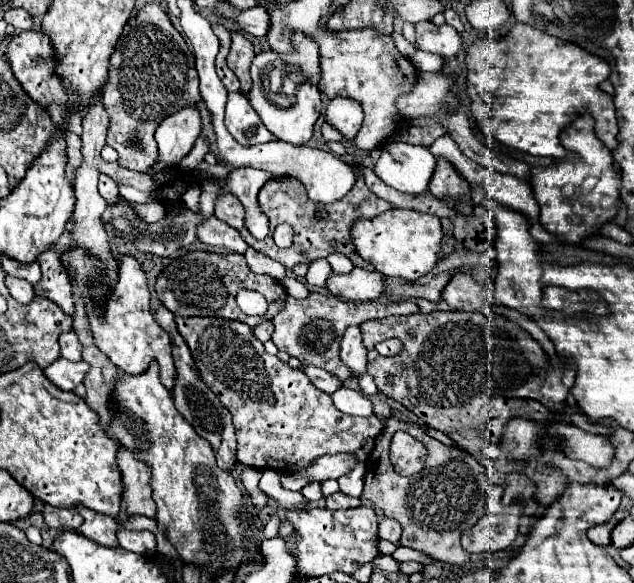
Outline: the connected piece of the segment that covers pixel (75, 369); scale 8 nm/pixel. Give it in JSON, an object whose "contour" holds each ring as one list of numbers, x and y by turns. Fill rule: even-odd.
{"contour":[[58,359,50,367,46,367,44,373,62,391,74,391,74,387,78,383,82,383,82,379,86,377,86,371,88,371,86,361,74,363,74,361,68,361,68,359]]}

